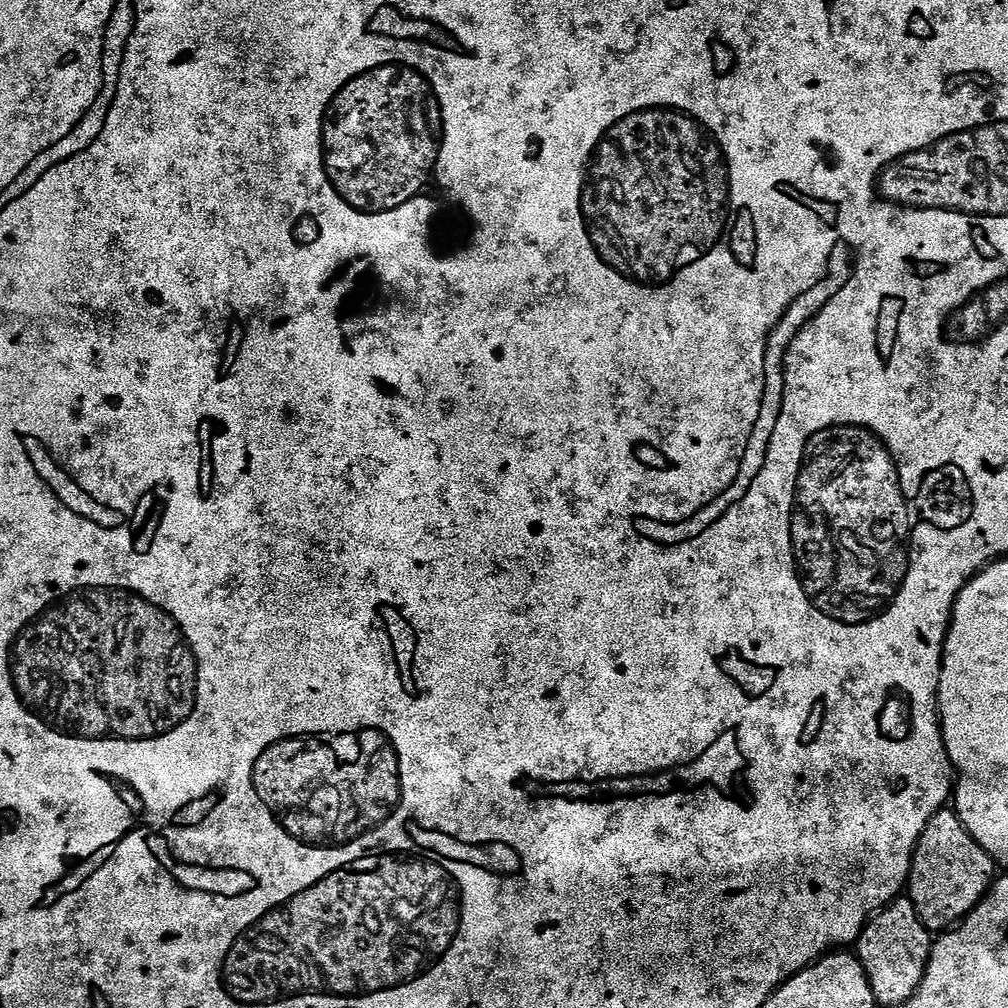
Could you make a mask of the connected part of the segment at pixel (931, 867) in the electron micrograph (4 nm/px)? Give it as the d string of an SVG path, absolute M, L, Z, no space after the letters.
M945 806L930 818L922 830L916 853L912 855L912 875L906 885L907 895L920 916L920 921L933 934L955 929L964 917L969 916L988 895L998 876L995 860L974 842L970 830L962 826L960 815Z

